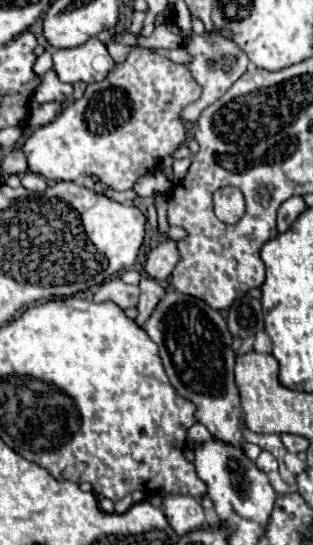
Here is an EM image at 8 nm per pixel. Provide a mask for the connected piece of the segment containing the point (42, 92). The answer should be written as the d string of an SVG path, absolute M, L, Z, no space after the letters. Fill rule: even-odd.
M48 70L42 76L42 84L34 92L34 100L44 104L44 102L64 102L72 94L72 86L64 84L58 80L54 70Z

